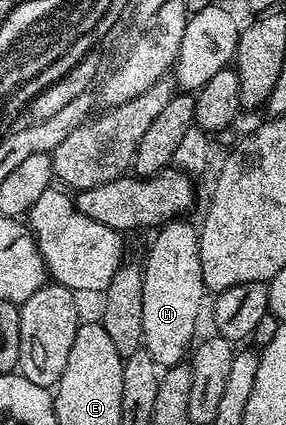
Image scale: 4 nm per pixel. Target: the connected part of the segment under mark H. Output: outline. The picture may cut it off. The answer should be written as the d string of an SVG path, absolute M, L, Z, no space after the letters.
M187 221L165 223L154 232L155 240L147 251L147 263L142 264L143 347L163 369L184 362L188 358L196 342L195 326L198 325L199 314L203 311L203 295L208 294L201 273L199 233L196 224L183 222Z

